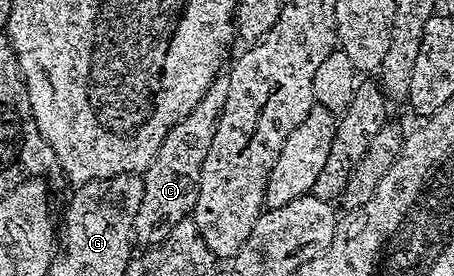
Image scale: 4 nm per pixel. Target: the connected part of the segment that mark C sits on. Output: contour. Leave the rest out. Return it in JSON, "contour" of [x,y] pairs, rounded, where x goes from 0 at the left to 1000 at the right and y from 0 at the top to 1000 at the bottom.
{"contour":[[[482,272],[447,344],[447,359],[396,446],[388,449],[350,533],[335,591],[315,630],[315,721],[293,797],[293,866],[304,891],[344,895],[394,822],[419,797],[430,736],[438,721],[438,649],[447,576],[465,547],[465,504],[474,504],[474,460],[500,373],[504,283]]]}

